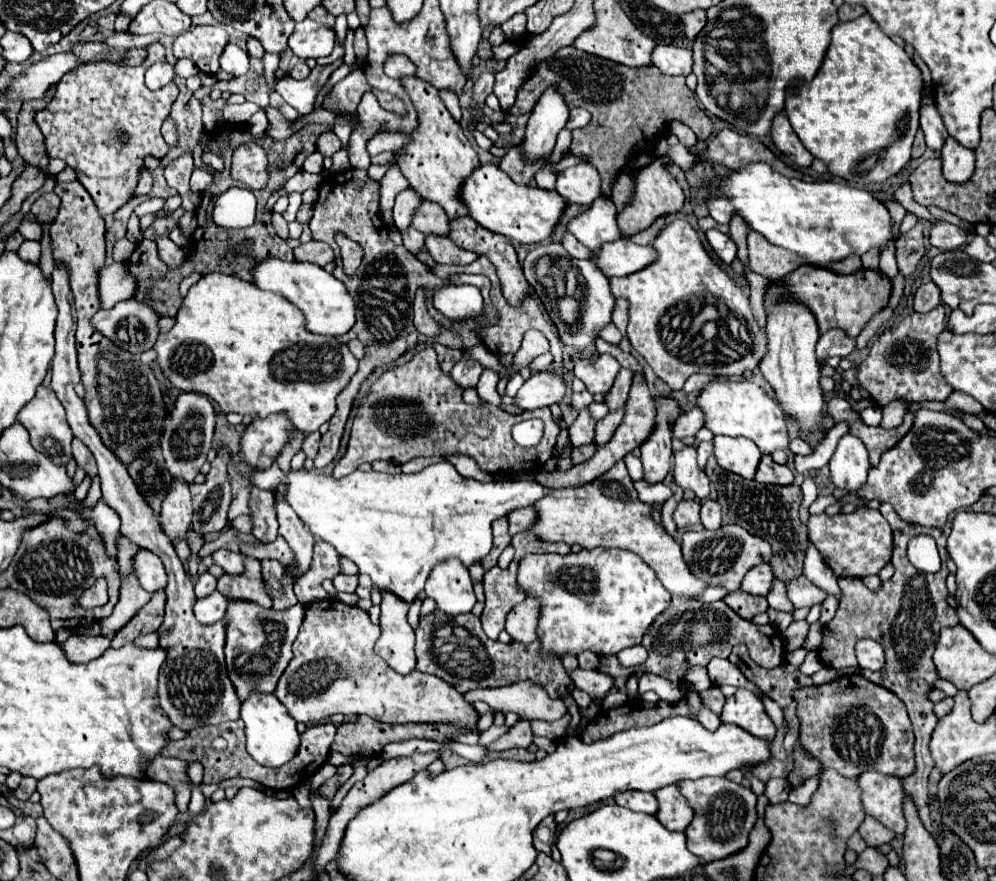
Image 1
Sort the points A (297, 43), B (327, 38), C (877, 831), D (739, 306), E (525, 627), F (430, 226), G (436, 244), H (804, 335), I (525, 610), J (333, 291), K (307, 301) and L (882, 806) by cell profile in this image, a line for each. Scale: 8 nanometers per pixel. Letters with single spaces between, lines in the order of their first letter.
A B
C
D
E I
F
G
H
J K
L

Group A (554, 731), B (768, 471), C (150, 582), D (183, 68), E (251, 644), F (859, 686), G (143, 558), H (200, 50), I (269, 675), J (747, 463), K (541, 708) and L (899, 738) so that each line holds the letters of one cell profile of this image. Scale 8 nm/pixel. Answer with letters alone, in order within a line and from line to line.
A
B
C G
D
E I
F L
H
J
K

